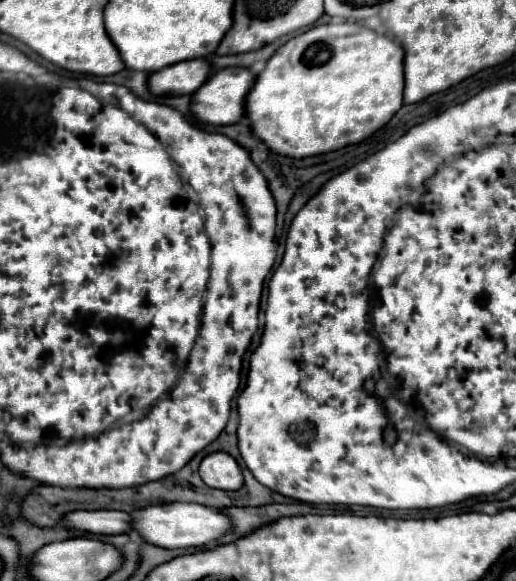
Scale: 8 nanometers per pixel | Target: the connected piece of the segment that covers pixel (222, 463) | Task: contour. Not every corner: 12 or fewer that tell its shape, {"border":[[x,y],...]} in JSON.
{"border":[[226,452],[208,454],[200,478],[210,488],[238,490],[240,466]]}

